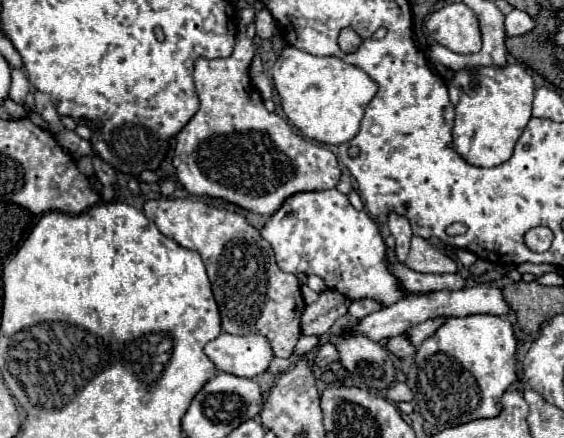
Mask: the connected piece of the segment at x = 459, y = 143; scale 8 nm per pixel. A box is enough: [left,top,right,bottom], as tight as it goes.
[448,64,534,168]

